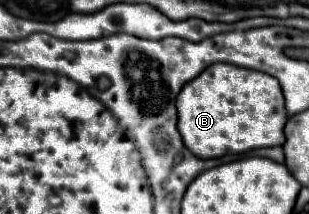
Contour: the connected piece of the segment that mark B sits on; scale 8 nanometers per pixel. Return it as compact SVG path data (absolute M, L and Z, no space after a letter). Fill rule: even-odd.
M227 63L211 65L181 89L177 113L183 143L199 159L241 155L259 147L279 147L285 143L283 127L287 113L281 87L275 77L261 71Z

